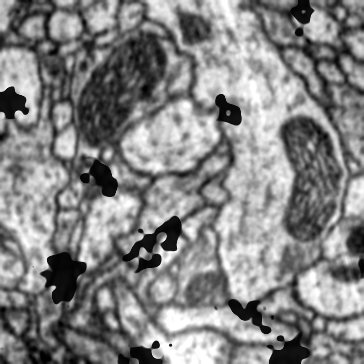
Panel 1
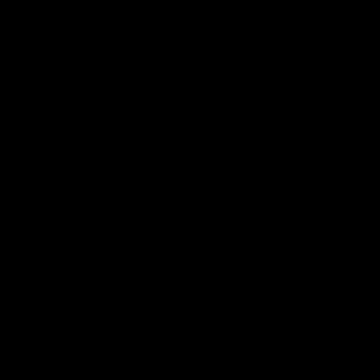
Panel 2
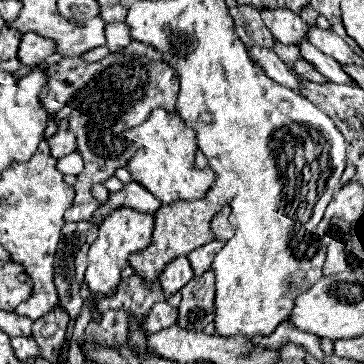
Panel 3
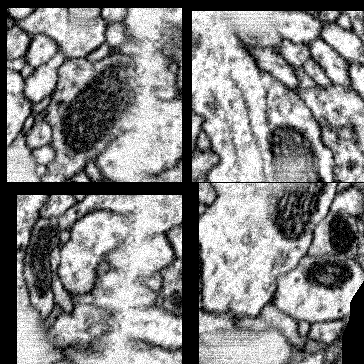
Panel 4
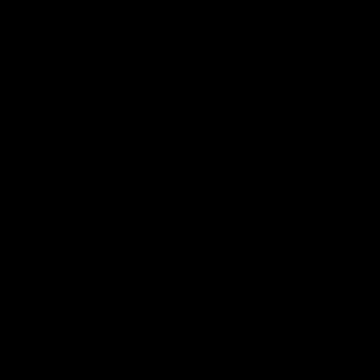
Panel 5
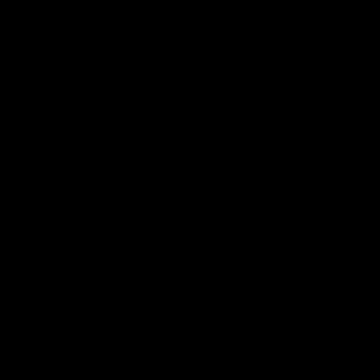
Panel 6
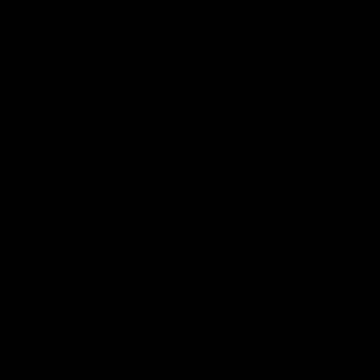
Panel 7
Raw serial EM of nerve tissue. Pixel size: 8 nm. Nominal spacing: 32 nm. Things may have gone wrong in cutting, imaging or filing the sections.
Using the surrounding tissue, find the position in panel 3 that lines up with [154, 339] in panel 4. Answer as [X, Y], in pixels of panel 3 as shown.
[174, 359]

